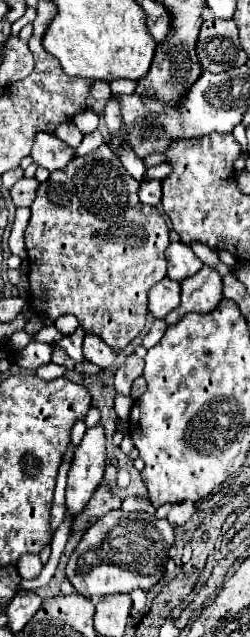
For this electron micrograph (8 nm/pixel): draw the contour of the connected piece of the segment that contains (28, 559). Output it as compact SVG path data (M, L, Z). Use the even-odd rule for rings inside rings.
M25 554L25 556L21 556L21 560L19 560L19 564L17 564L17 570L19 570L21 578L25 578L25 580L37 578L37 576L41 574L41 568L43 568L43 564L41 564L39 556L35 556L35 554Z

